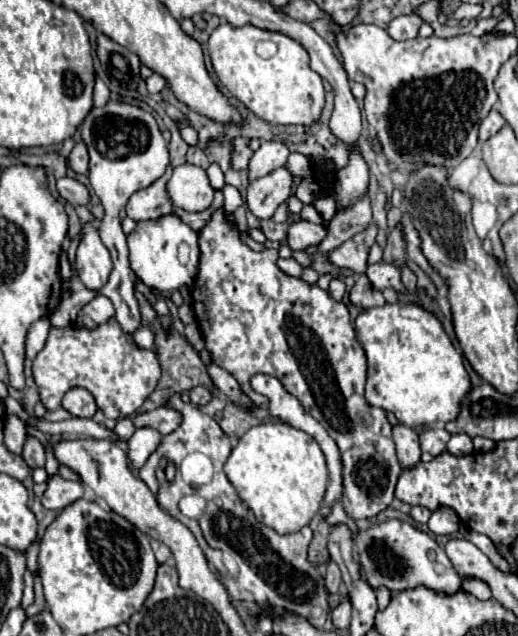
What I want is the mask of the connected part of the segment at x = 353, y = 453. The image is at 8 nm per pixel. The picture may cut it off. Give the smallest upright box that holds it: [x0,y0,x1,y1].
[192,210,402,520]

